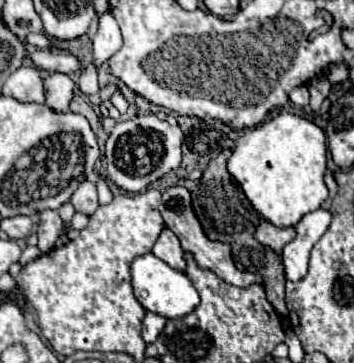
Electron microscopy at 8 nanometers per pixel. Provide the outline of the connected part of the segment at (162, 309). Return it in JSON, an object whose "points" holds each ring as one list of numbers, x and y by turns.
{"points":[[153,254,135,258,131,266,131,276,135,298,147,312,161,314,163,318,183,318,185,314,191,314,199,306,199,294,193,288,191,280,185,274,167,266,163,260,159,260]]}

